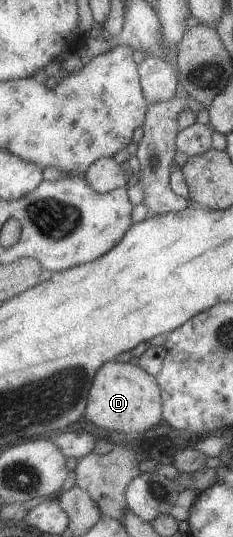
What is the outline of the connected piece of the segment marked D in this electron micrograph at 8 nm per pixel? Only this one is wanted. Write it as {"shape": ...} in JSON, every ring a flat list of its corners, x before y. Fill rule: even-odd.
{"shape":[[114,359,109,360,97,370,93,378,84,418,90,420,90,422,94,422,96,426,126,434,144,434,144,432,152,430,154,426,156,428,163,426,163,406,160,385,156,377,142,370,139,365,123,363]]}

